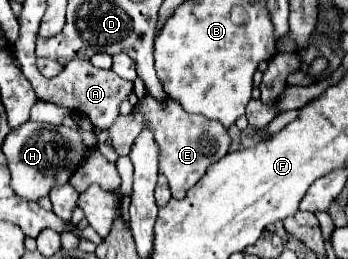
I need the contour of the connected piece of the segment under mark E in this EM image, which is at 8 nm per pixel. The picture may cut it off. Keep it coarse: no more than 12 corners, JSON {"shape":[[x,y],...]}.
{"shape":[[145,94],[109,142],[129,156],[153,130],[159,174],[183,198],[231,146],[227,130]]}

